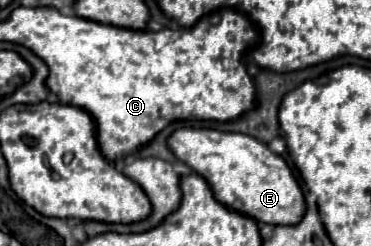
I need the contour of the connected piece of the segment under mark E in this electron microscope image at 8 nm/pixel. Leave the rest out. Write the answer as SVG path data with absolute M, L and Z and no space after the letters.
M183 128L169 138L169 148L181 162L209 182L215 198L229 210L273 226L293 226L303 218L303 210L307 210L305 196L289 164L253 136L207 128Z

